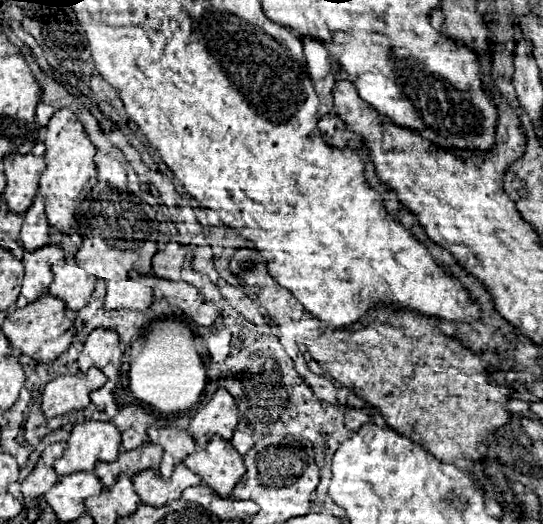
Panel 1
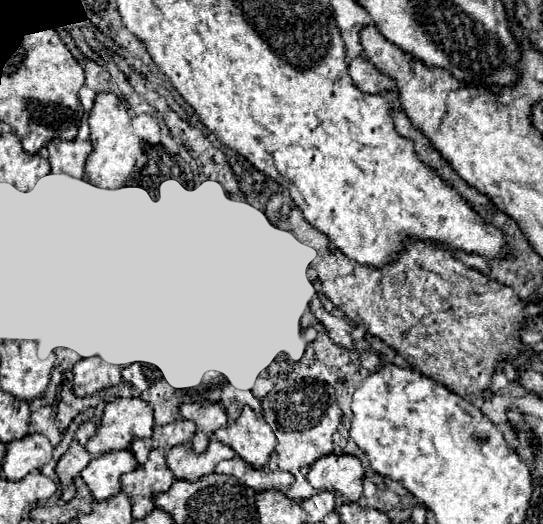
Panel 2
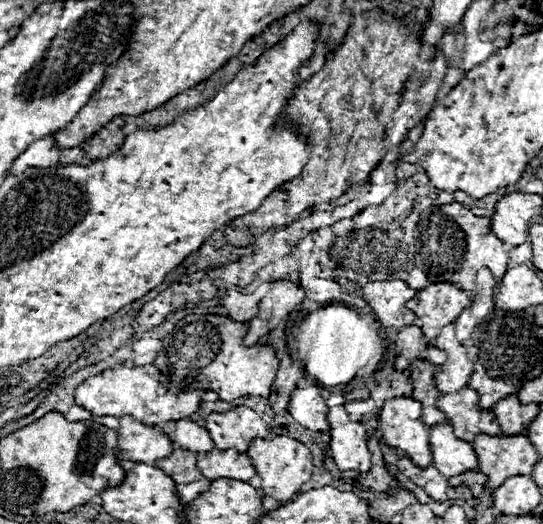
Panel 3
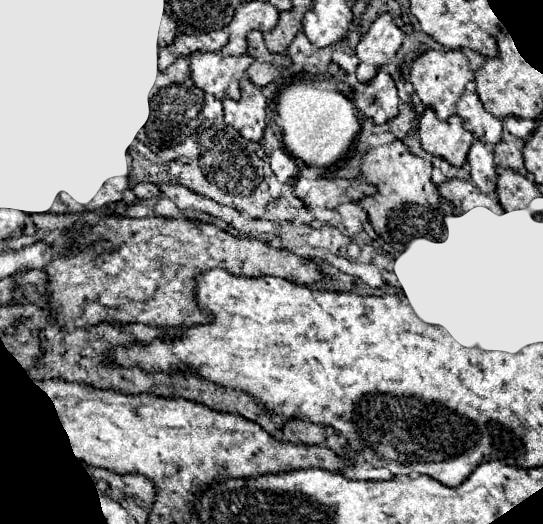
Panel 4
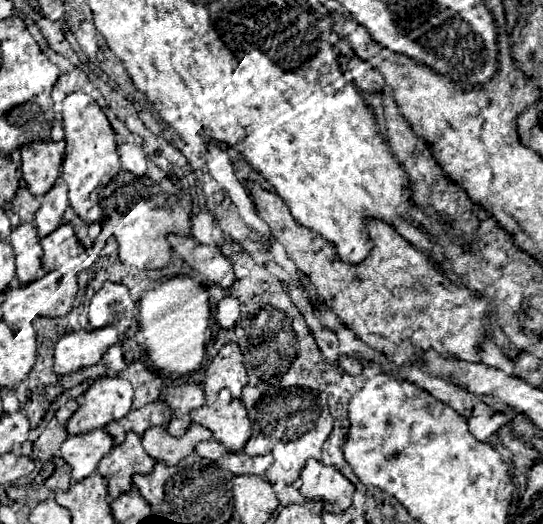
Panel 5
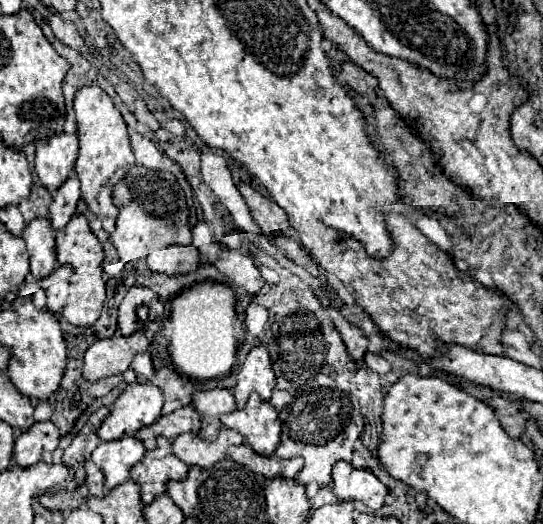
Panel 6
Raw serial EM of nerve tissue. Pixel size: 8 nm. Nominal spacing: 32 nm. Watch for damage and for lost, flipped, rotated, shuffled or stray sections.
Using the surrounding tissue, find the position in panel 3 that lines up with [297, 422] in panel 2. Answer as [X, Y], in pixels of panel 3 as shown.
[457, 248]

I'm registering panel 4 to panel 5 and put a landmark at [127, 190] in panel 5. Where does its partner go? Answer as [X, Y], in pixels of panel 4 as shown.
[432, 227]

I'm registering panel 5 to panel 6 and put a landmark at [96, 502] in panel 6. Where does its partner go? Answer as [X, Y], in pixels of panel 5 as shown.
[64, 495]

